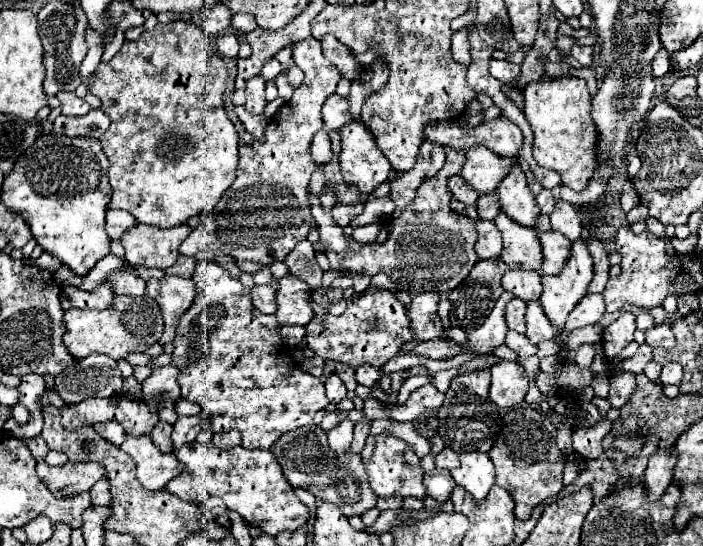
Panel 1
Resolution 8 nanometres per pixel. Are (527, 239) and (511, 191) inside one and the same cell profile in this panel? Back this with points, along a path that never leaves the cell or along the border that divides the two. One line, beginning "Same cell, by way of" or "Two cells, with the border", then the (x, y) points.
Two cells, with the border (502, 211), (506, 212), (507, 216), (510, 216), (511, 220), (514, 220), (517, 224), (523, 225), (527, 228), (535, 229)

